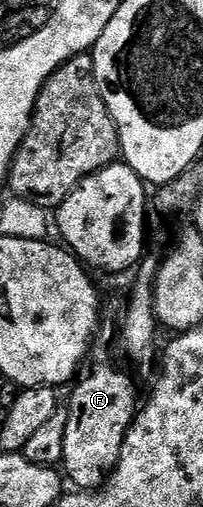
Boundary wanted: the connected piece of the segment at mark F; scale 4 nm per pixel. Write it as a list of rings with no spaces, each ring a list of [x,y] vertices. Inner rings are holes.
[[[98,364],[87,376],[79,375],[70,390],[70,405],[64,408],[68,414],[68,426],[64,429],[64,454],[60,468],[65,479],[74,483],[75,489],[97,490],[118,467],[120,450],[140,400],[134,397],[133,382],[110,364]]]

